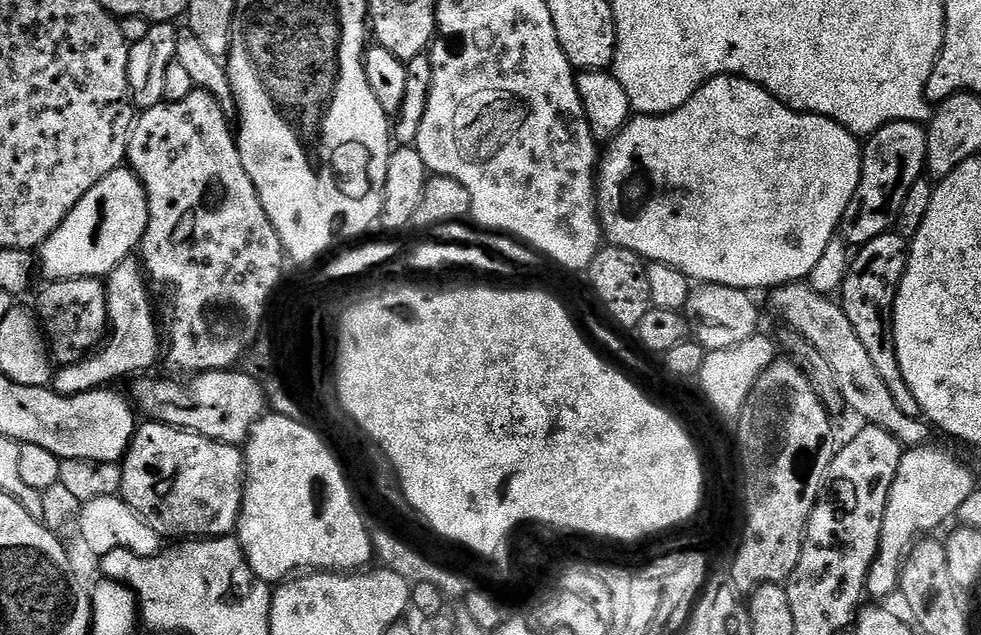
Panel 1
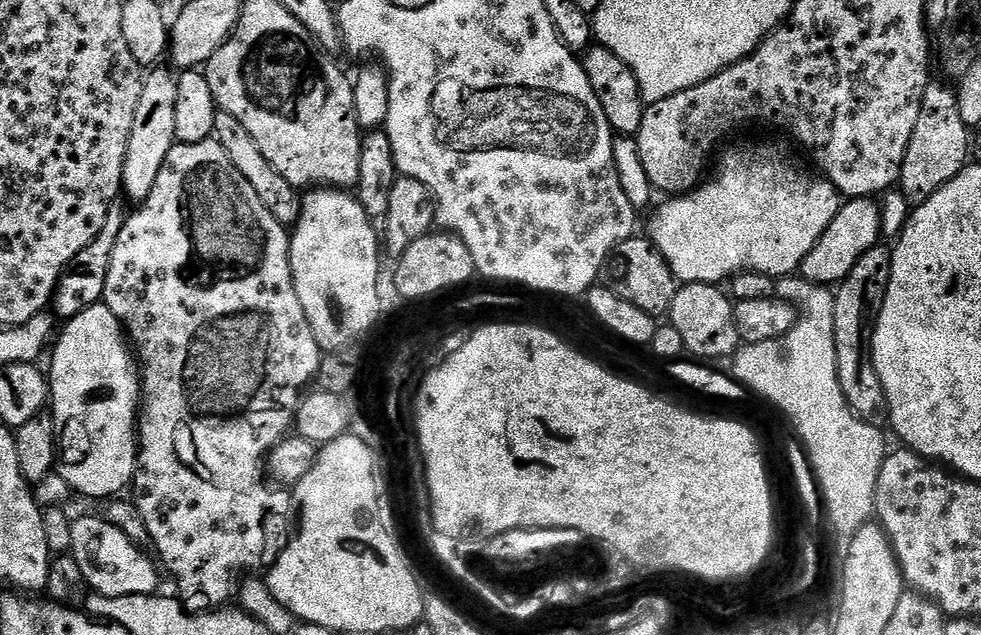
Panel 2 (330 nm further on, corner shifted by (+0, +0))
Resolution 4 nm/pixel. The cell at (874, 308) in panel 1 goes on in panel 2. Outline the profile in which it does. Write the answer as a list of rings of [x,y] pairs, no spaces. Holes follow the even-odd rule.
[[[877,246],[866,250],[858,262],[854,262],[854,270],[846,274],[846,278],[841,280],[835,289],[834,295],[834,346],[836,347],[836,369],[838,370],[838,382],[842,386],[842,394],[850,406],[853,414],[860,419],[863,424],[869,424],[871,428],[883,429],[886,424],[886,405],[884,403],[884,391],[878,378],[878,374],[872,365],[872,353],[866,350],[872,339],[872,332],[876,329],[876,319],[880,316],[880,311],[886,298],[886,290],[890,282],[892,273],[892,253],[886,247]]]

